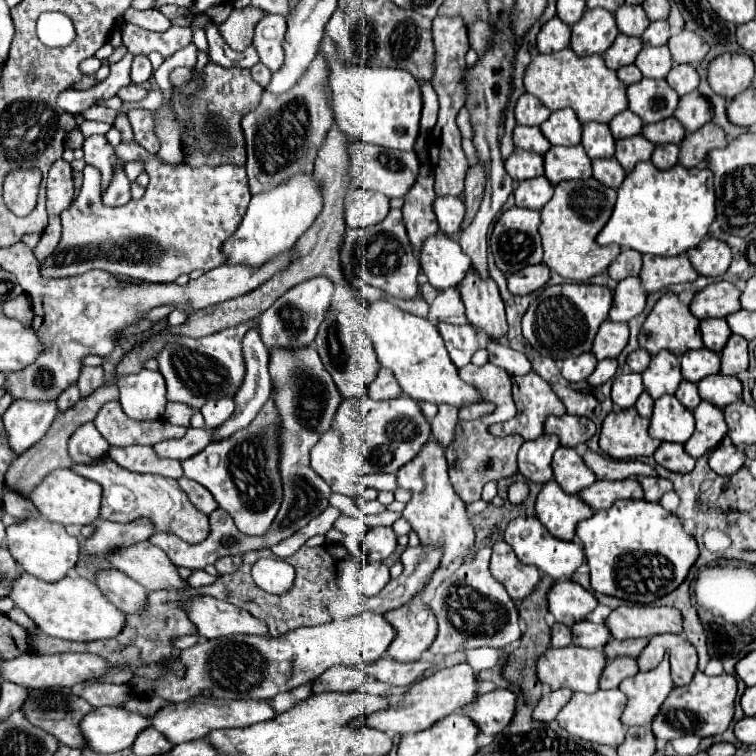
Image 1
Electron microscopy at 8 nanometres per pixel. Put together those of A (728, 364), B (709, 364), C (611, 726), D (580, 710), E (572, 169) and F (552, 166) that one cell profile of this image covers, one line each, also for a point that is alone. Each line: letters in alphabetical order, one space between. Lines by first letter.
A
B
C D
E F

